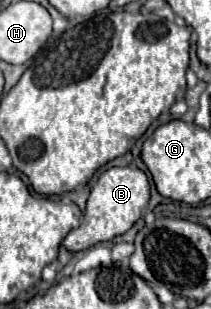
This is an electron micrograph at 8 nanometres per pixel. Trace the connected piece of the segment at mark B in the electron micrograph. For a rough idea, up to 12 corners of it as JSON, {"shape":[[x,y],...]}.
{"shape":[[140,168],[104,170],[82,224],[62,244],[82,252],[122,236],[142,216]]}

